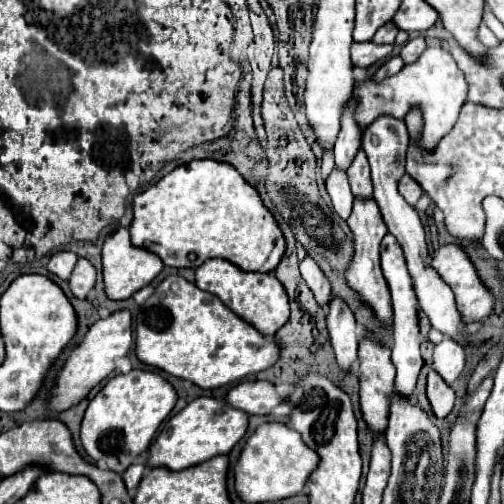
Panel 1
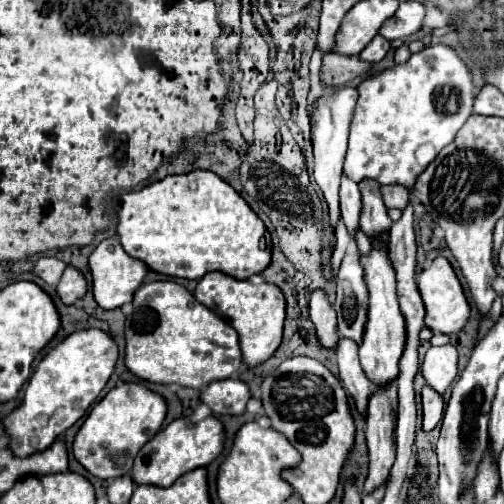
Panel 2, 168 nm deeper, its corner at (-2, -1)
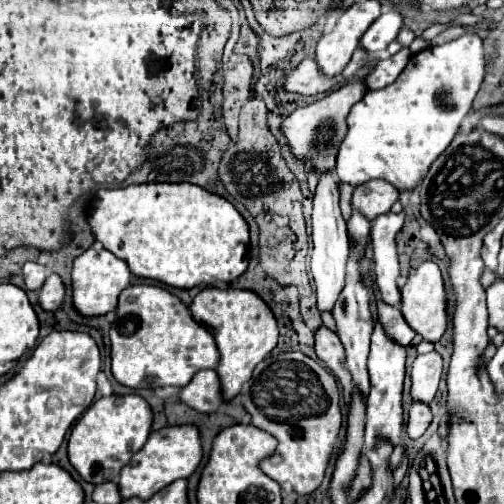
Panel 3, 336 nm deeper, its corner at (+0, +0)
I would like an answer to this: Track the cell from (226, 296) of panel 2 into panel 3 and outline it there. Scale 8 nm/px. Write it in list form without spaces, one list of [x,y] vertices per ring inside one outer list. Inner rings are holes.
[[[207,287],[201,293],[195,295],[191,303],[191,313],[195,321],[203,323],[209,327],[213,333],[219,353],[221,353],[221,363],[219,363],[219,379],[225,397],[233,399],[245,381],[249,381],[255,365],[263,361],[277,345],[277,321],[271,311],[271,307],[253,291],[247,289],[217,289],[217,287]]]

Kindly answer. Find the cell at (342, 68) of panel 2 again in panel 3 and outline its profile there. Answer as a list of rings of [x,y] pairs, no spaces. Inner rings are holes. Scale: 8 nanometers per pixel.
[[[305,59],[283,79],[283,85],[287,91],[295,91],[301,95],[325,93],[325,91],[331,91],[331,87],[335,87],[337,83],[339,83],[339,77],[325,75],[315,59]]]

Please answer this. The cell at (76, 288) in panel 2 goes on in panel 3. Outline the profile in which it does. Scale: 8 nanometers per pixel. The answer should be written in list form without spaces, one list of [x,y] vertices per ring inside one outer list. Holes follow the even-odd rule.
[[[57,273],[49,275],[39,291],[39,303],[45,311],[55,311],[65,299],[65,285]]]

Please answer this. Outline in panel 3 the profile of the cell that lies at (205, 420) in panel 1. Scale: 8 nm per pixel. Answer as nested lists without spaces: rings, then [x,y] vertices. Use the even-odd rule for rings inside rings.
[[[175,425],[175,427],[163,427],[159,431],[153,431],[147,439],[147,445],[137,451],[129,465],[121,469],[119,477],[119,489],[121,497],[139,497],[149,499],[169,483],[181,477],[189,477],[203,459],[203,445],[201,445],[201,433],[195,425]]]

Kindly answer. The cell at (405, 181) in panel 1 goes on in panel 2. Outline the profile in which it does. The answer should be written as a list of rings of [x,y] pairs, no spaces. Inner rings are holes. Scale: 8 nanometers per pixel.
[[[381,186],[379,190],[387,208],[403,210],[407,206],[407,190],[403,186]]]

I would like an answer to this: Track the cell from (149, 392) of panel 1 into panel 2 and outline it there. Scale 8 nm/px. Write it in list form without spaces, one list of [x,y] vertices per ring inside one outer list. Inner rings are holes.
[[[135,382],[115,386],[105,394],[103,400],[99,400],[91,408],[87,420],[83,422],[81,430],[75,436],[73,456],[89,474],[101,480],[125,476],[131,472],[133,458],[137,456],[137,452],[161,428],[165,412],[167,412],[165,400],[159,394],[147,390],[145,386]]]

